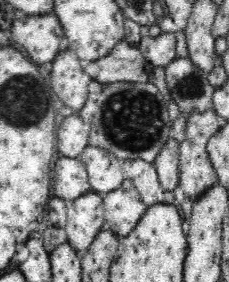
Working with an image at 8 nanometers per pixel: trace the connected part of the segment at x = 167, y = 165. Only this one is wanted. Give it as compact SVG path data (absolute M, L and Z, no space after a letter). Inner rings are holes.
M168 137L153 164L162 188L168 192L174 191L180 182L179 142L174 137Z

